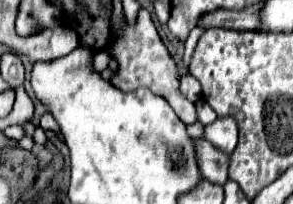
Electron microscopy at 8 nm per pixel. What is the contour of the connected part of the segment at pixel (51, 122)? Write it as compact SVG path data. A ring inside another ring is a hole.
M46 112L40 118L39 126L43 128L45 131L51 130L55 132L59 139L61 139L62 141L64 140L64 137L61 133L61 129L50 112Z

